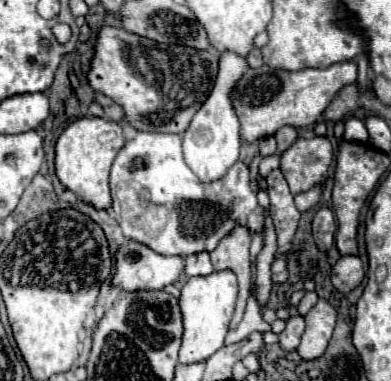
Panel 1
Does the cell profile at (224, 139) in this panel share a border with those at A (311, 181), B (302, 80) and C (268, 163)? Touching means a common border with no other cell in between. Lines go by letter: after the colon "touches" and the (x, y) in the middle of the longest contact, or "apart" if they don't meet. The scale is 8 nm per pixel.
A: apart
B: touches (233, 107)
C: apart

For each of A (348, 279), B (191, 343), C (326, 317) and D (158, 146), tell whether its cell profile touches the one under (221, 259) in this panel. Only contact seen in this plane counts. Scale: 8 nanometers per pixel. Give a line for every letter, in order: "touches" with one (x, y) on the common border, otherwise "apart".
A: apart
B: touches (237, 293)
C: apart
D: touches (231, 229)

